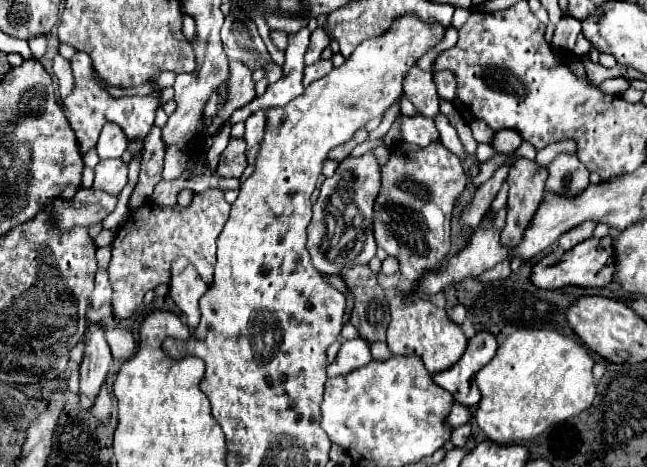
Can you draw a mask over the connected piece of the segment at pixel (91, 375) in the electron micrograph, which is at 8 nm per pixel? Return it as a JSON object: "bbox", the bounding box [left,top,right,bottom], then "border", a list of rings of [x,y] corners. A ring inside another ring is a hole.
{"bbox":[80,323,112,405],"border":[[[88,323],[88,339],[84,349],[84,361],[80,365],[80,397],[86,397],[88,405],[94,405],[98,391],[108,375],[112,363],[110,347],[104,339],[104,329],[96,323]]]}

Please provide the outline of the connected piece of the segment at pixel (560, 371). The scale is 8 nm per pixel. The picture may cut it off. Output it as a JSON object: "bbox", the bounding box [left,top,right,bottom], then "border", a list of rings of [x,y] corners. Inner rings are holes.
{"bbox":[476,329,596,445],"border":[[[522,329],[506,337],[494,359],[476,373],[476,385],[482,391],[482,401],[476,411],[478,427],[494,443],[506,445],[520,439],[534,439],[550,425],[570,419],[592,405],[596,395],[596,381],[592,377],[594,359],[588,349],[574,337],[566,337],[554,329]]]}

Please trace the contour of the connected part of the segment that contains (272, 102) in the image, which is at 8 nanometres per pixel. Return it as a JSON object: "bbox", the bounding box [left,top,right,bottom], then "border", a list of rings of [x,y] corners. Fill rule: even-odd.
{"bbox":[231,29,310,125],"border":[[[302,29],[288,37],[288,49],[286,49],[286,63],[284,63],[284,77],[272,85],[268,85],[266,93],[262,97],[255,97],[245,106],[237,109],[231,115],[231,125],[245,122],[247,117],[264,107],[283,107],[292,99],[296,99],[300,93],[304,93],[302,87],[302,75],[304,75],[304,53],[310,43],[310,31]]]}

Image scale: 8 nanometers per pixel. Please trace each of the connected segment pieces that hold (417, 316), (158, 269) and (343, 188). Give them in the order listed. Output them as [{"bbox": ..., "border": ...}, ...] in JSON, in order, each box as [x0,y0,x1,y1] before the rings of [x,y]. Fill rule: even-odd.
[{"bbox":[386,291,468,375],"border":[[[398,291],[390,297],[390,317],[392,321],[386,331],[388,349],[394,355],[418,355],[432,375],[452,367],[466,351],[468,339],[462,329],[446,317],[444,309],[438,309],[430,301],[412,295],[410,303],[406,303],[406,295]]]},{"bbox":[108,189,230,317],"border":[[[208,189],[196,193],[190,207],[160,207],[146,203],[130,213],[124,229],[116,231],[112,241],[112,261],[108,267],[110,283],[114,287],[112,309],[118,317],[130,317],[142,303],[146,291],[156,289],[162,283],[170,283],[170,263],[176,257],[186,257],[210,285],[216,265],[216,239],[228,219],[230,205],[224,199],[224,191]]]},{"bbox":[308,151,380,275],"border":[[[372,151],[362,157],[346,157],[336,173],[324,181],[320,197],[314,203],[314,215],[308,225],[308,253],[312,265],[324,275],[338,275],[342,269],[366,265],[376,255],[372,233],[372,213],[376,193],[380,193],[380,165]]]}]

